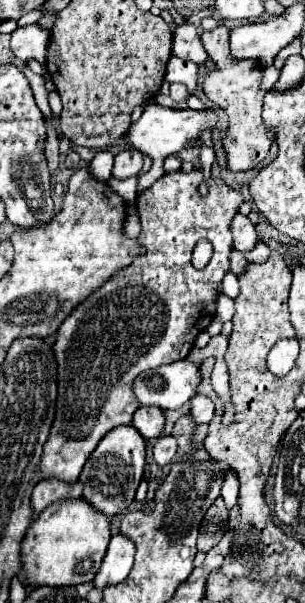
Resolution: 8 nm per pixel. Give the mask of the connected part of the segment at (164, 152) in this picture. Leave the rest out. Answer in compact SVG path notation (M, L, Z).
M148 103L140 119L138 119L138 123L130 125L130 129L128 129L128 143L132 147L140 149L142 153L146 153L148 157L152 157L152 161L154 161L151 169L143 176L139 176L137 194L151 187L152 183L160 178L160 175L164 175L162 173L162 163L164 163L166 157L176 155L182 149L188 149L190 143L200 141L204 133L212 133L216 129L216 123L218 123L218 115L216 115L214 109L200 109L200 111L184 109L184 111L178 111L178 109L162 107L158 103Z

